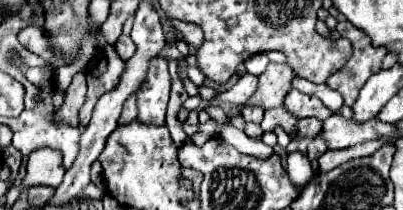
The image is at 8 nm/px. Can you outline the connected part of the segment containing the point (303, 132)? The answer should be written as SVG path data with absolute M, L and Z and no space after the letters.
M301 118L297 122L297 136L295 138L315 138L321 130L321 120L315 118Z

